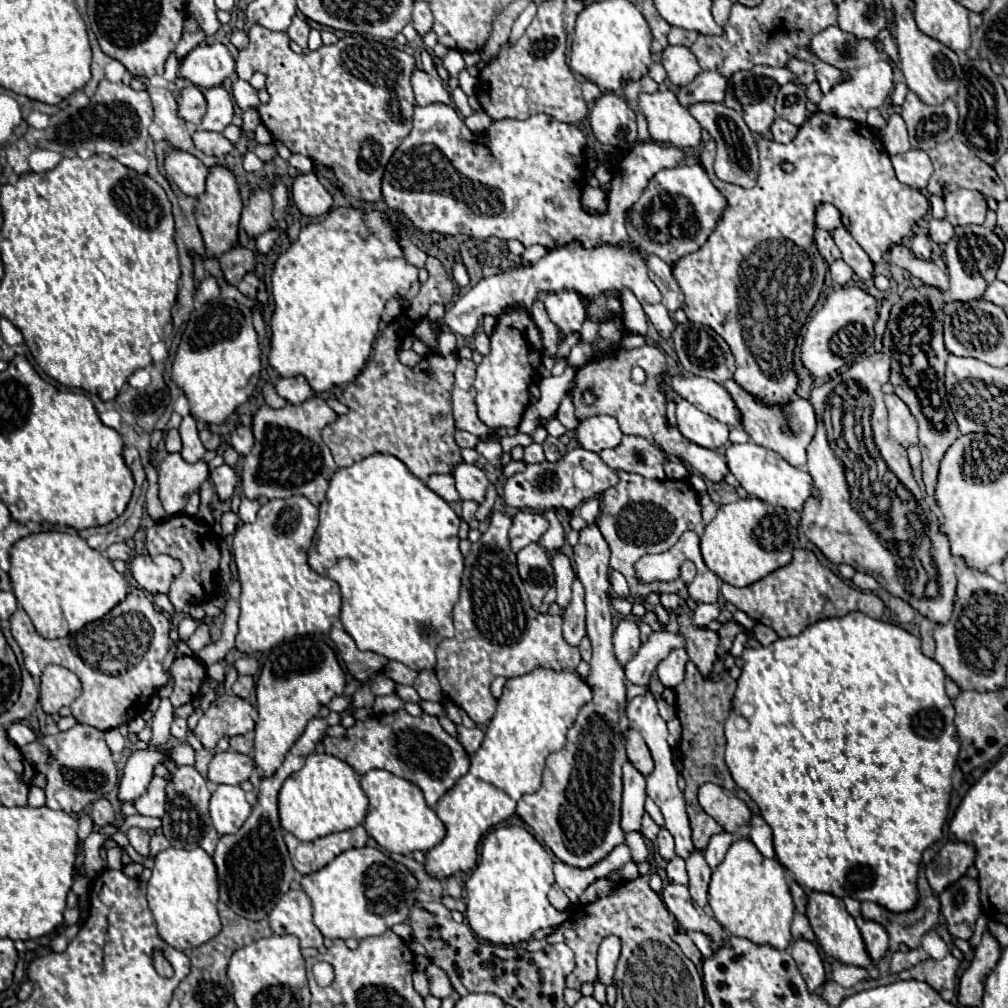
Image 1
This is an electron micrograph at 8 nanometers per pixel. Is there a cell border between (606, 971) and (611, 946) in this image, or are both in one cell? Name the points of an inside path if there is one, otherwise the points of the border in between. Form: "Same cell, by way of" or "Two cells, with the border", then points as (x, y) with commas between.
Same cell, by way of (604, 950)

